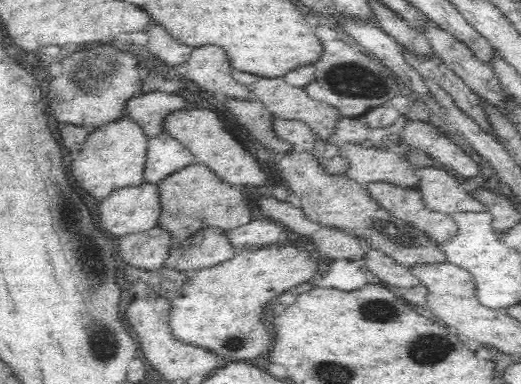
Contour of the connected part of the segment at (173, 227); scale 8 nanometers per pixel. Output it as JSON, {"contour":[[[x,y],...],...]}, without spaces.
{"contour":[[[194,162],[159,182],[158,189],[162,200],[158,225],[174,235],[174,246],[166,265],[192,270],[224,262],[237,253],[238,248],[234,248],[226,232],[250,222],[256,206],[243,185],[226,182],[206,164]]]}

